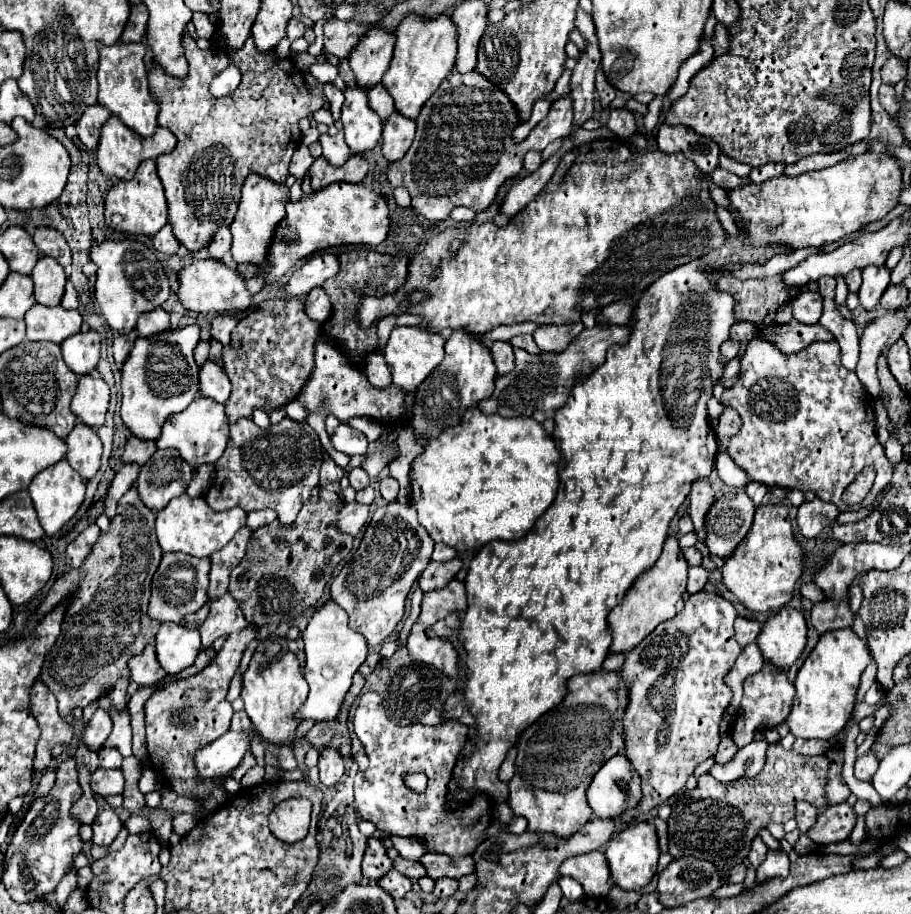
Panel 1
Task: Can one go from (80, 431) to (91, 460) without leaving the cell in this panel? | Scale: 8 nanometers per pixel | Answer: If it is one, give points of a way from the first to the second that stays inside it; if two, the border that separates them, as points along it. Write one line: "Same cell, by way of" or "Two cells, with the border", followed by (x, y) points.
Same cell, by way of (87, 451), (92, 458)

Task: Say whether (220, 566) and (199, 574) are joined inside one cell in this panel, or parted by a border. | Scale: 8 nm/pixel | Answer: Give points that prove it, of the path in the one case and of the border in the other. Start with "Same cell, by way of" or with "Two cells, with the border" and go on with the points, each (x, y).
Two cells, with the border (209, 601), (207, 592), (210, 582), (209, 572), (211, 571), (210, 557)

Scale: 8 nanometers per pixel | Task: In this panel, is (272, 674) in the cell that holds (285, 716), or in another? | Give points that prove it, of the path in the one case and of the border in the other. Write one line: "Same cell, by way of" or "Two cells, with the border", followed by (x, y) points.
Same cell, by way of (274, 695)

